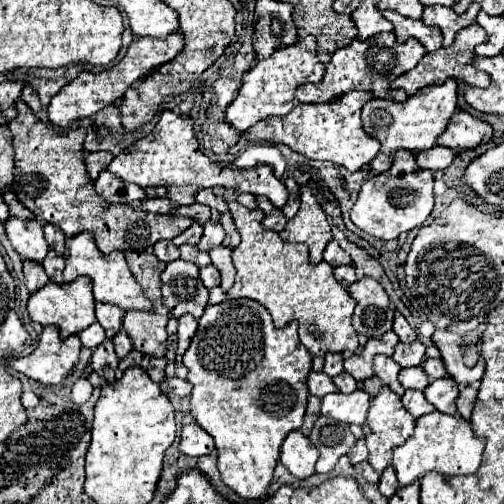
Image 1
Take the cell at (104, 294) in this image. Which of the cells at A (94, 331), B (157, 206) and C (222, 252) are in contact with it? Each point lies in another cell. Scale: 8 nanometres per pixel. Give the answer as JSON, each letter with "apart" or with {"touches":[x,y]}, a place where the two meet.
{"A":"apart","B":"apart","C":"apart"}

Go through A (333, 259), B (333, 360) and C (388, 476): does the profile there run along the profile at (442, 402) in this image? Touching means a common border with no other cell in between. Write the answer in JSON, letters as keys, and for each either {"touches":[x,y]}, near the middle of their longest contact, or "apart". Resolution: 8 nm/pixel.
{"A":"apart","B":"apart","C":"apart"}

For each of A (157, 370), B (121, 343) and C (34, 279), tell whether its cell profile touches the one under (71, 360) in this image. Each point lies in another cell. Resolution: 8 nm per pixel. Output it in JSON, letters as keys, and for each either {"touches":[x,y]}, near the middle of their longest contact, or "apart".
{"A":"apart","B":"apart","C":"apart"}

